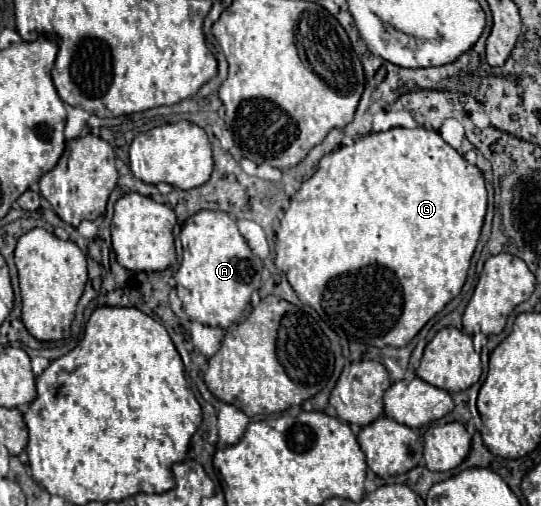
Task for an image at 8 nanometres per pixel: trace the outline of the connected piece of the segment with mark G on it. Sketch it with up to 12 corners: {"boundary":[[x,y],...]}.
{"boundary":[[372,132],[290,198],[276,260],[348,342],[460,294],[482,172]]}

